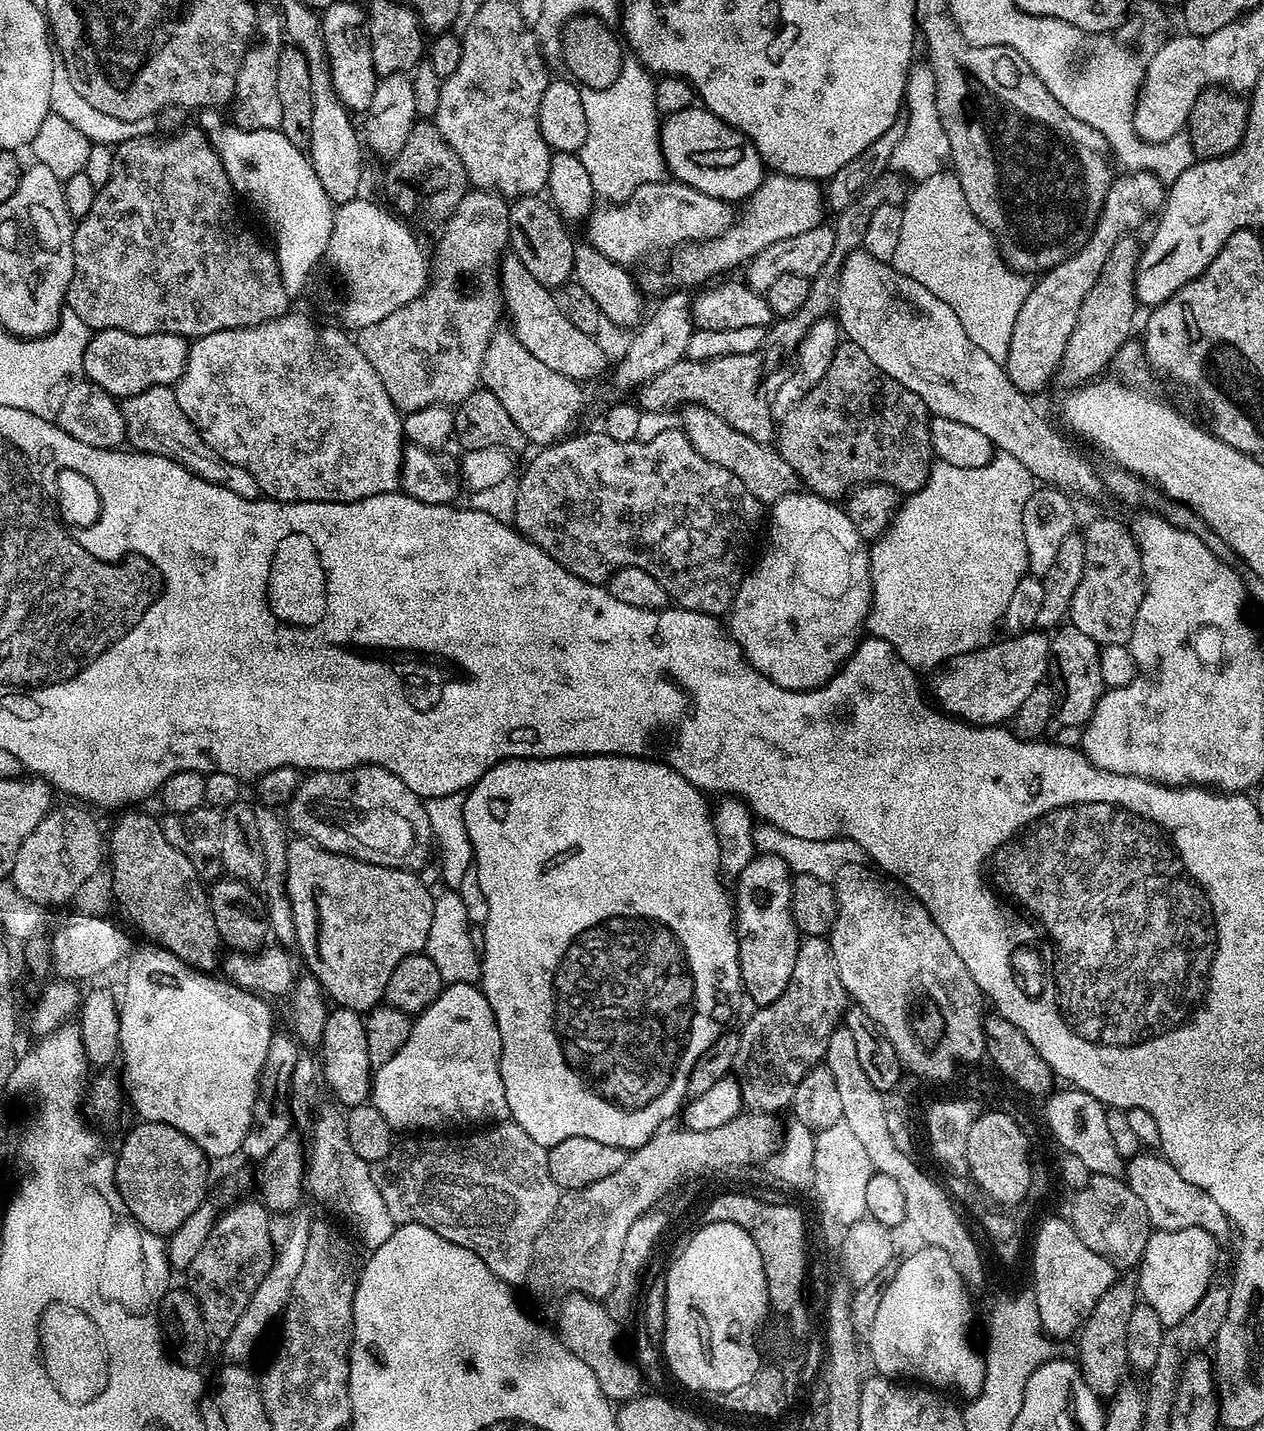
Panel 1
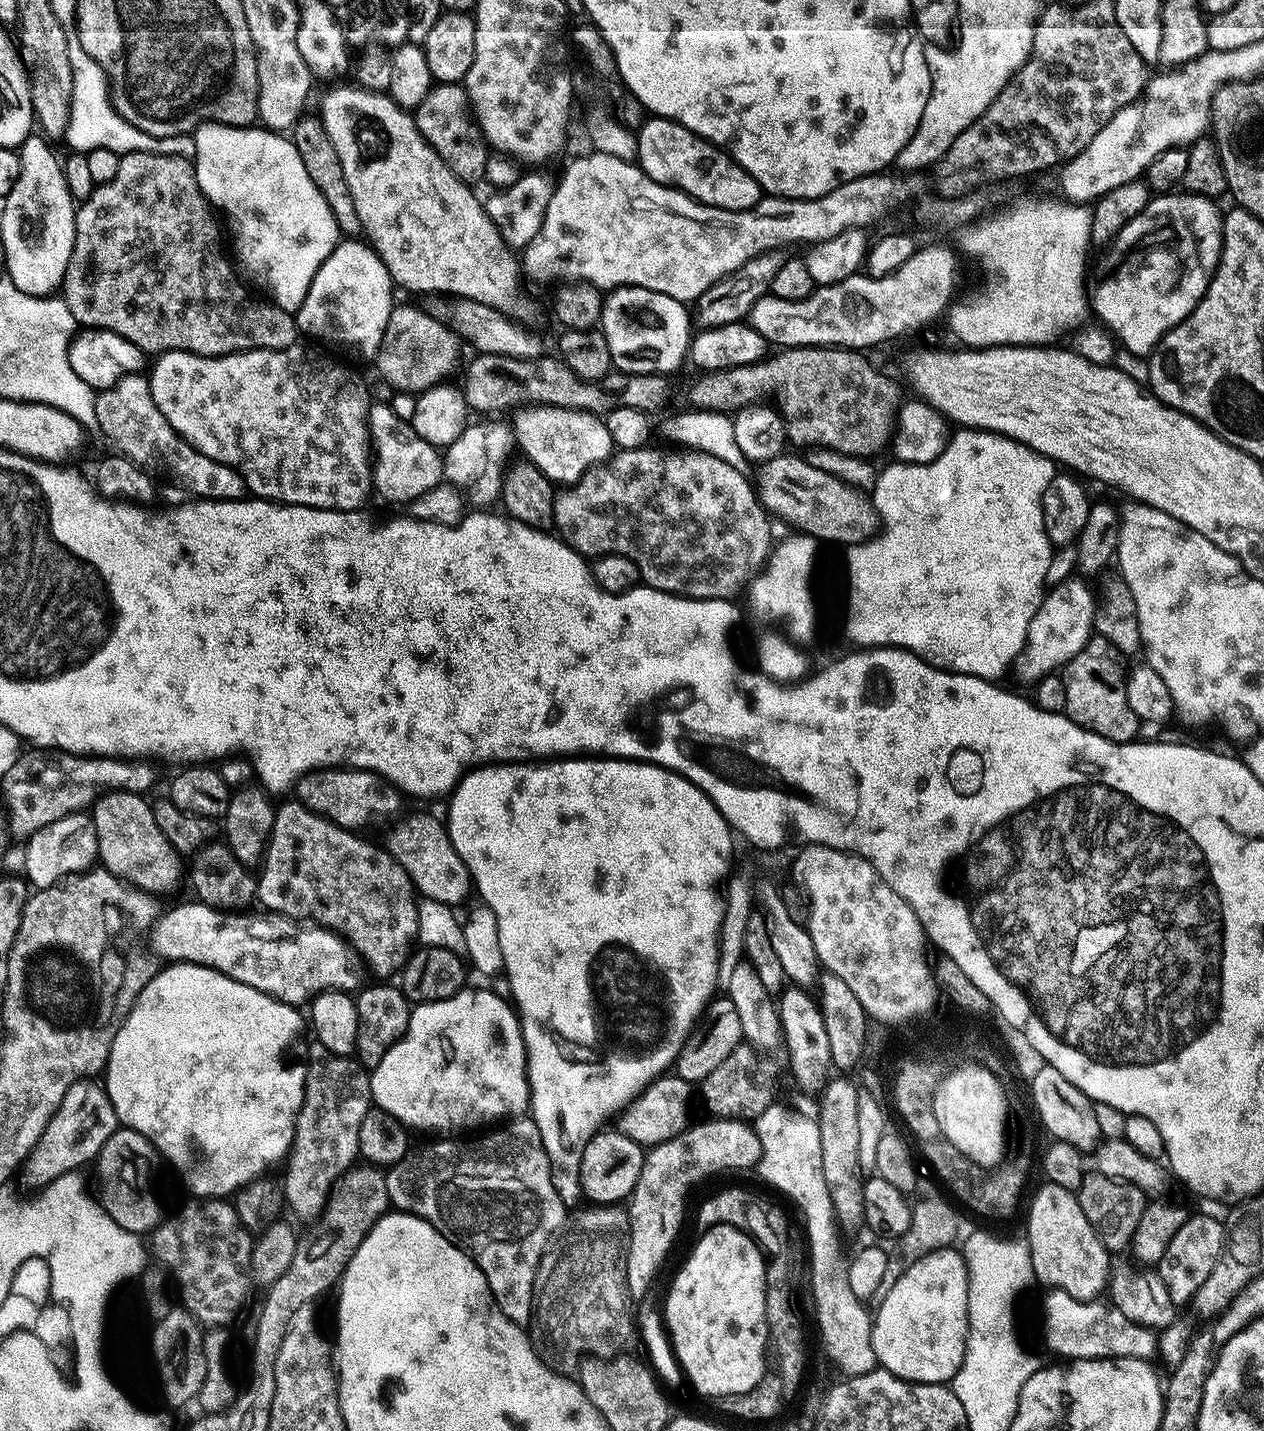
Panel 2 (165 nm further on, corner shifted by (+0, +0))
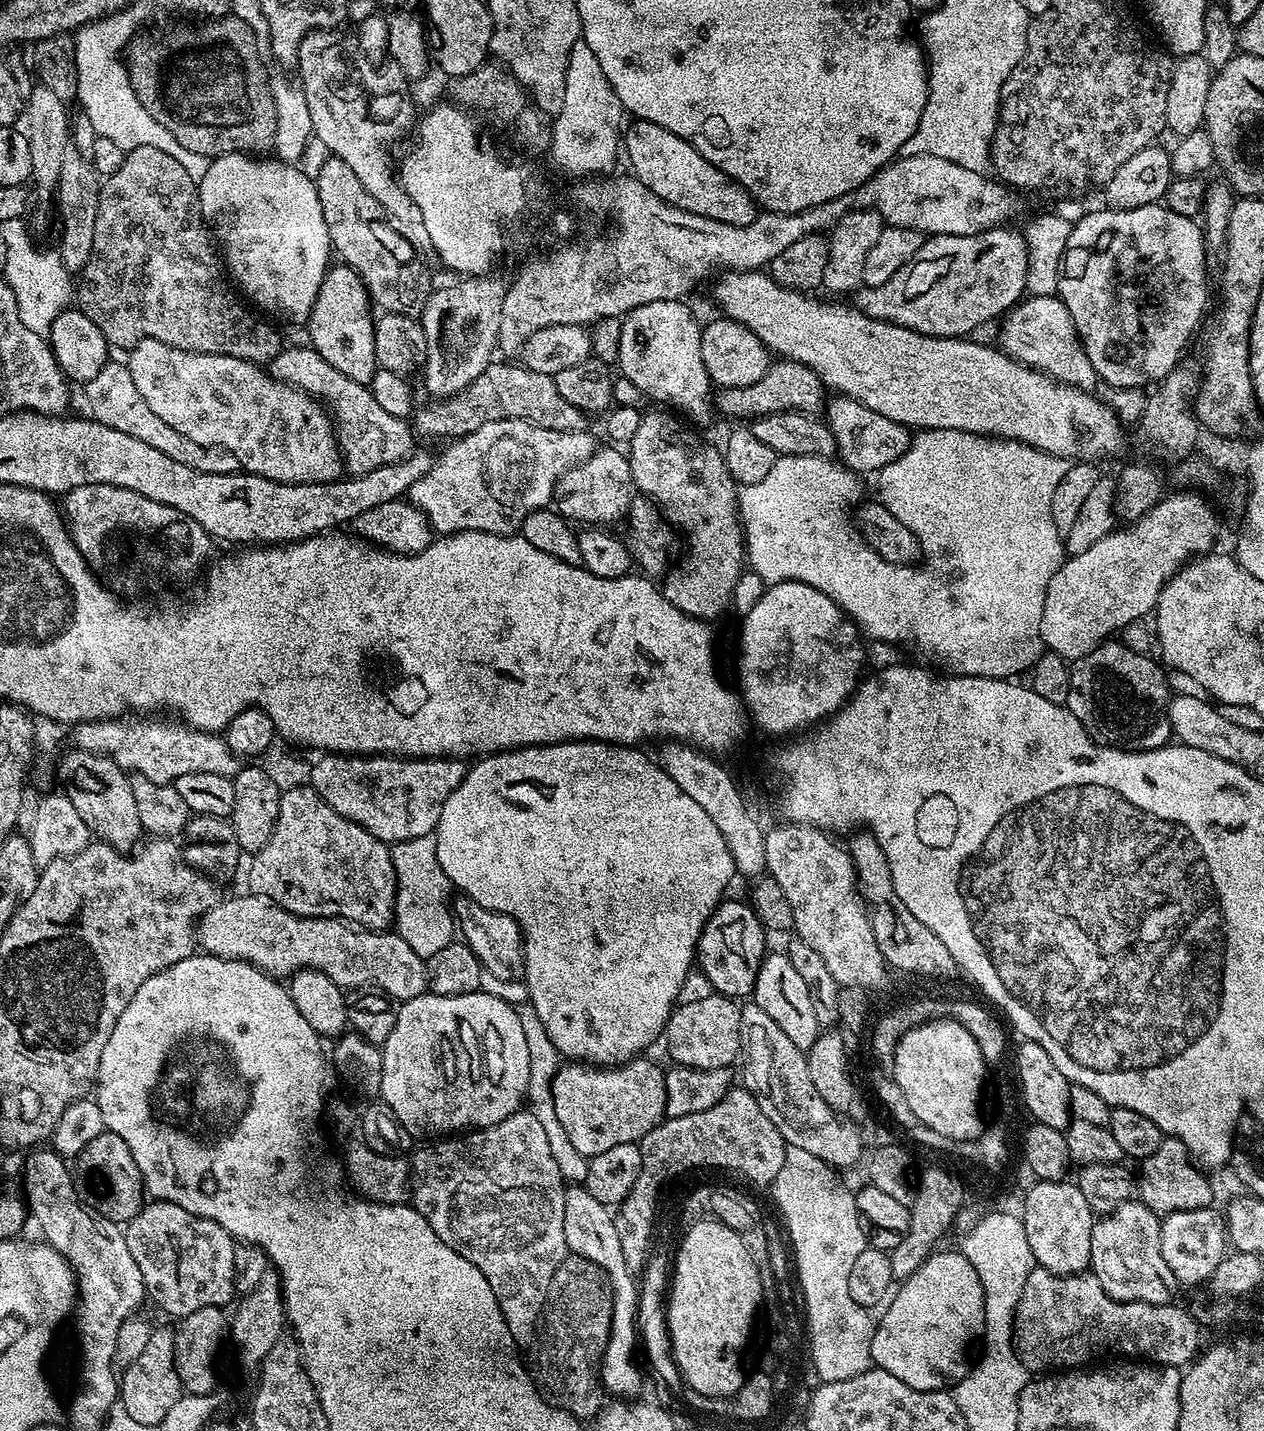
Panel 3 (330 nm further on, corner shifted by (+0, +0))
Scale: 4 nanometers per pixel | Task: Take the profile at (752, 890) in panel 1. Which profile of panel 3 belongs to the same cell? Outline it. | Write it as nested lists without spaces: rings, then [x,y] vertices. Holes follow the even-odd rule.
[[[727,900],[716,905],[702,930],[698,945],[698,968],[704,971],[705,978],[716,987],[713,989],[719,995],[744,998],[756,987],[756,975],[766,955],[766,929],[756,917],[751,903]]]

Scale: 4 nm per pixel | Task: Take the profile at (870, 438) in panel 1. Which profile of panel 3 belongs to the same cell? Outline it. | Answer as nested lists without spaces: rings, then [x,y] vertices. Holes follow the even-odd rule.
[[[777,359],[769,363],[766,374],[758,378],[750,386],[738,386],[737,388],[720,388],[715,393],[714,404],[720,407],[724,416],[748,416],[747,418],[759,418],[762,416],[775,416],[777,414],[809,414],[825,407],[824,392],[826,385],[814,369],[796,360]]]

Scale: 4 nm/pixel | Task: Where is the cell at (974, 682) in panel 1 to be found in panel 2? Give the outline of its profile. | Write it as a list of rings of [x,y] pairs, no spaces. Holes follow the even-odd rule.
[[[1069,578],[1060,585],[1053,587],[1045,595],[1040,609],[1034,614],[1028,631],[1028,643],[1016,657],[1014,673],[1020,680],[1025,680],[1028,686],[1035,685],[1036,681],[1044,676],[1053,675],[1063,669],[1086,646],[1088,637],[1093,635],[1092,619],[1096,613],[1096,600],[1083,579]]]

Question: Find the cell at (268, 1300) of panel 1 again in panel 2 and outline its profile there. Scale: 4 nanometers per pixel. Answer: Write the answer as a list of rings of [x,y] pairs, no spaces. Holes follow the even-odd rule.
[[[315,1042],[306,1048],[306,1067],[304,1070],[304,1097],[300,1112],[296,1115],[296,1129],[292,1145],[288,1149],[286,1163],[283,1165],[282,1187],[287,1211],[292,1211],[300,1220],[314,1222],[328,1207],[328,1196],[336,1184],[336,1179],[357,1163],[358,1129],[362,1118],[366,1118],[369,1108],[373,1107],[372,1078],[369,1069],[362,1067],[360,1061],[352,1056],[339,1056],[326,1046]]]

